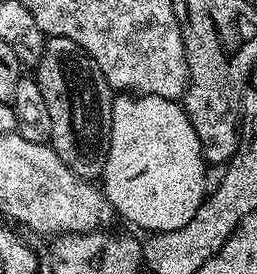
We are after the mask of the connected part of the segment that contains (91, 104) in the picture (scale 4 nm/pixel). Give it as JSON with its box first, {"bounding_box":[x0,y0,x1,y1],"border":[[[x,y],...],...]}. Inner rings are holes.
{"bounding_box":[36,36,116,181],"border":[[[52,36],[47,39],[44,54],[36,66],[36,79],[40,86],[40,94],[44,94],[44,102],[48,106],[48,115],[52,118],[52,134],[49,145],[54,153],[83,180],[97,181],[102,175],[108,150],[110,149],[110,127],[112,126],[112,106],[116,99],[110,84],[104,78],[100,66],[72,38]]]}

